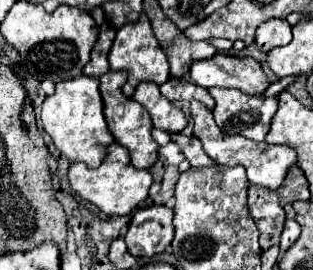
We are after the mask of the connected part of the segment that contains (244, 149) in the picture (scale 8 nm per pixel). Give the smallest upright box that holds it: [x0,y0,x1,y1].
[191,101,297,189]

